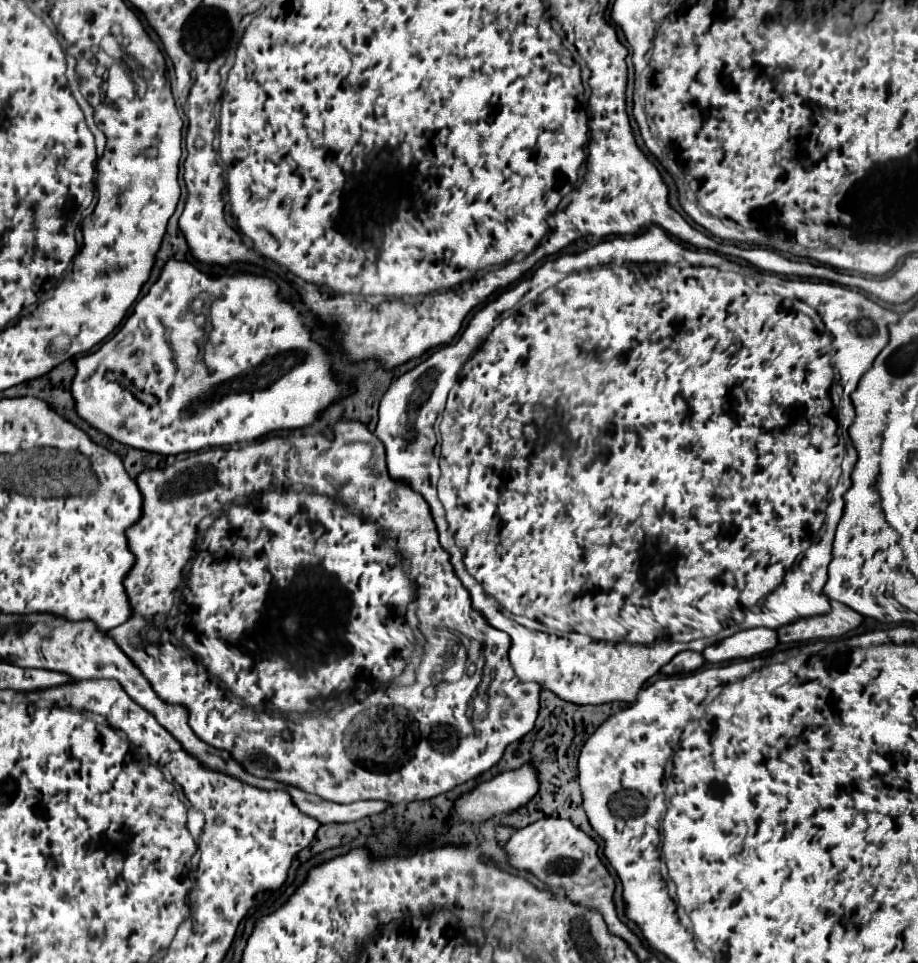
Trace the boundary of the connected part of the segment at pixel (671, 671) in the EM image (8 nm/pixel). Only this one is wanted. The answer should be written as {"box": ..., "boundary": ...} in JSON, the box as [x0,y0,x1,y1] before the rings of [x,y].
{"box":[661,652,705,676],"boundary":[[[681,652],[669,664],[665,664],[661,668],[661,672],[667,676],[679,676],[679,672],[691,674],[691,672],[699,670],[703,664],[705,664],[705,658],[699,652]]]}

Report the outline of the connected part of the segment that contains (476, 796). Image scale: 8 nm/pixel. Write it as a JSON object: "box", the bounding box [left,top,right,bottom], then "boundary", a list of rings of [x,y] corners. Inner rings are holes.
{"box":[453,764,539,822],"boundary":[[[525,764],[517,770],[509,770],[509,772],[503,772],[499,776],[495,776],[493,780],[477,786],[473,792],[469,794],[463,794],[457,802],[455,802],[455,808],[453,808],[453,814],[459,816],[463,822],[483,822],[487,818],[493,818],[497,814],[507,814],[507,812],[513,812],[517,810],[519,806],[527,804],[535,792],[539,788],[539,782],[537,782],[537,772],[531,764]]]}

